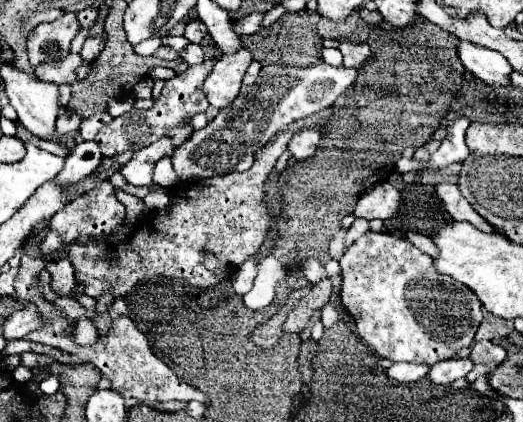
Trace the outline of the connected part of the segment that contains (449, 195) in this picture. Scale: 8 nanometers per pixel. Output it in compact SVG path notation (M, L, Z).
M440 183L436 185L436 193L444 203L444 209L456 219L456 221L466 221L472 223L476 229L484 231L484 233L500 233L496 227L492 227L482 215L478 215L472 205L462 197L458 185L452 183Z

